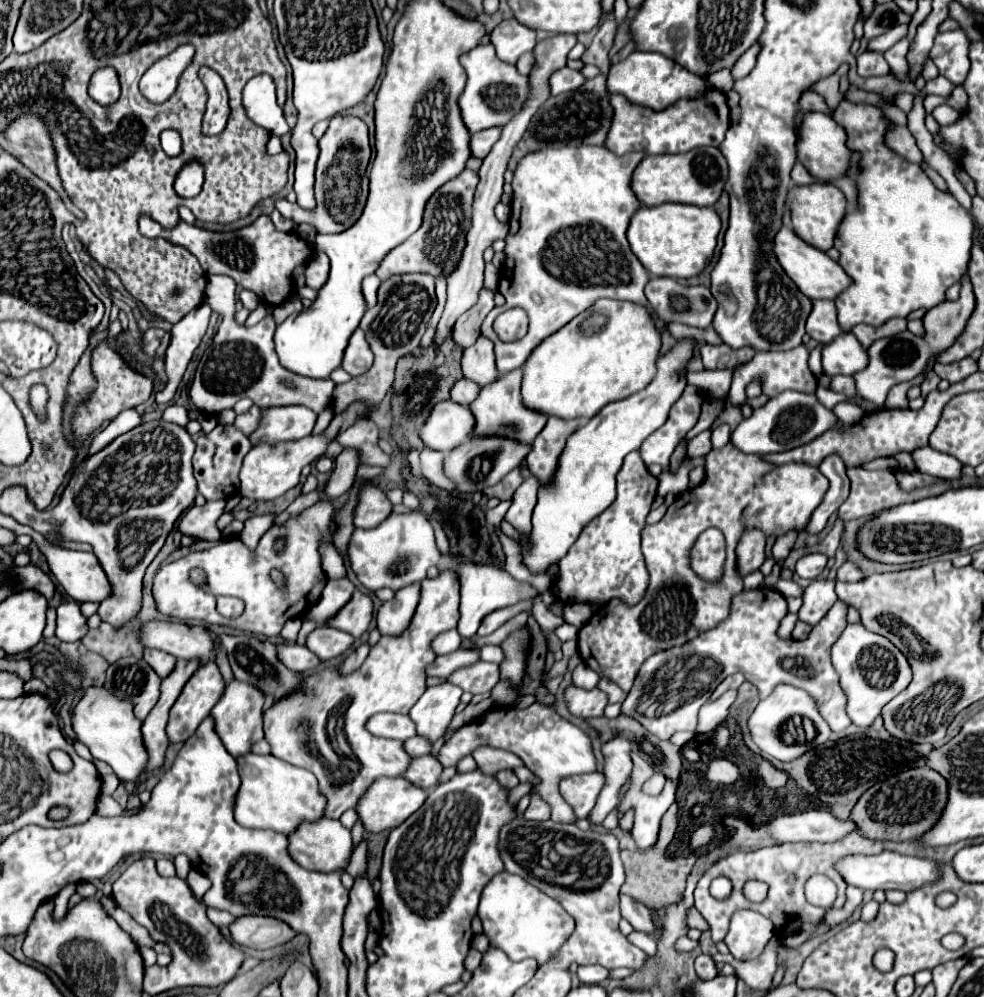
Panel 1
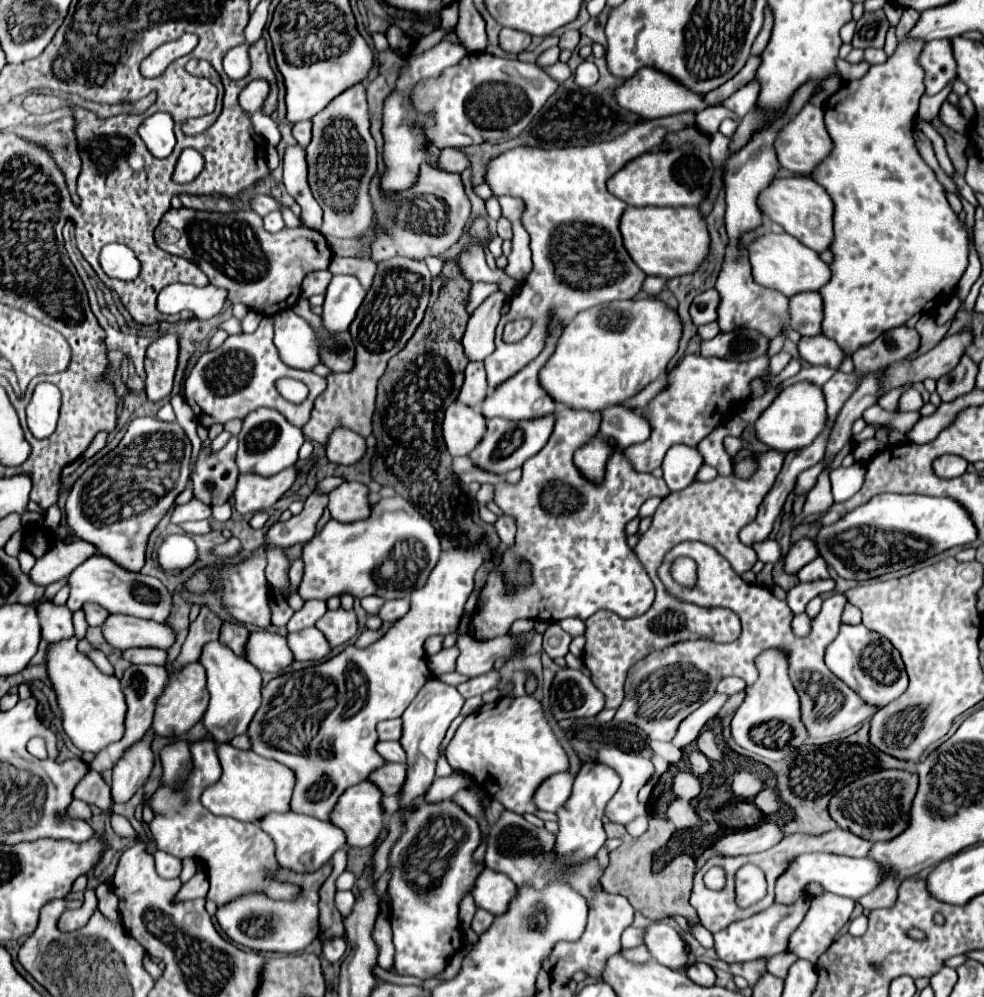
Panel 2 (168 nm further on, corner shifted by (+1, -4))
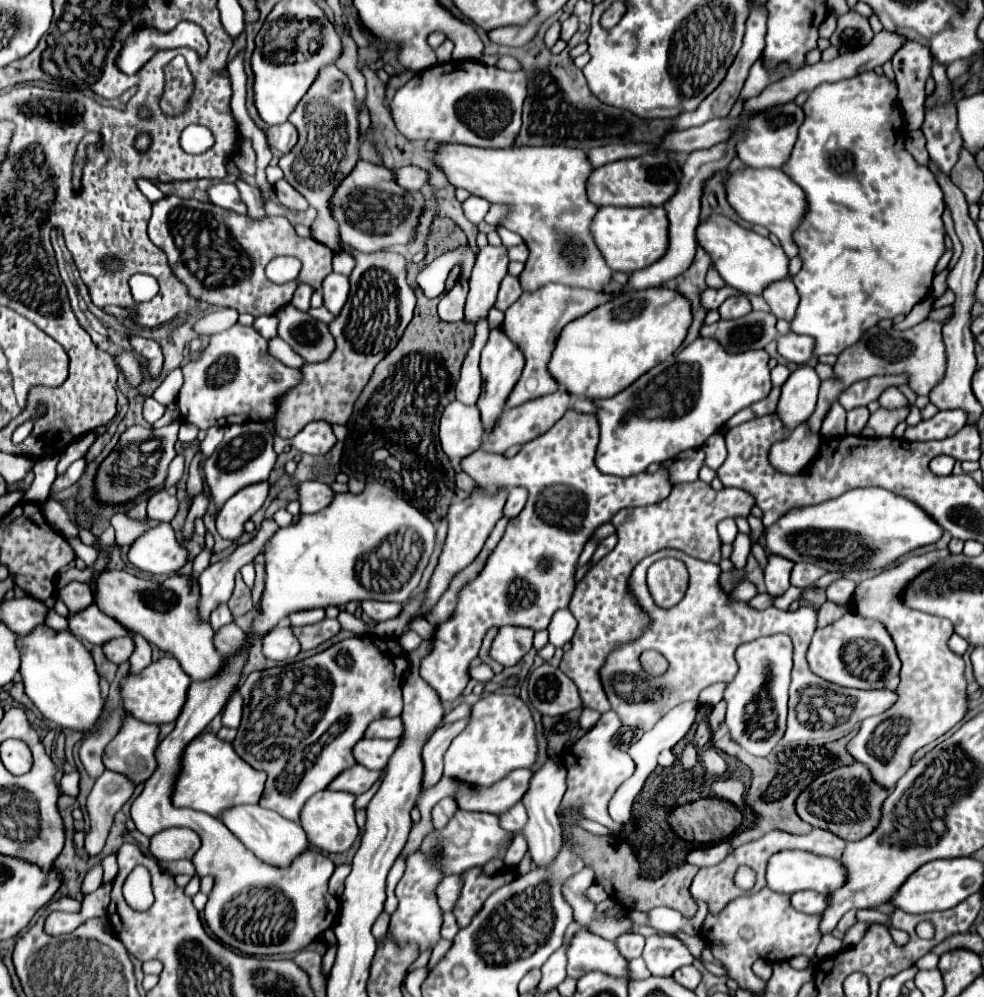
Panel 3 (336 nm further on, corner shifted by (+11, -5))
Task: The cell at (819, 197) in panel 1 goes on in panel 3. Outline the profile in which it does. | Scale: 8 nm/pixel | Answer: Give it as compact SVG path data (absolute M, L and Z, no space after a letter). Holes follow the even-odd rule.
M739 169L727 179L727 201L737 211L741 219L751 225L767 227L777 239L789 257L797 255L797 243L793 243L793 233L803 223L807 213L807 199L801 187L793 183L781 169Z

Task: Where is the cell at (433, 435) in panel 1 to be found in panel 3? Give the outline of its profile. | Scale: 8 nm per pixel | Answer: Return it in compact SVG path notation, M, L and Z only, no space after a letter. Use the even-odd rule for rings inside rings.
M459 401L445 407L439 425L439 439L451 461L459 461L477 451L483 443L483 433L485 429L477 407L463 405Z

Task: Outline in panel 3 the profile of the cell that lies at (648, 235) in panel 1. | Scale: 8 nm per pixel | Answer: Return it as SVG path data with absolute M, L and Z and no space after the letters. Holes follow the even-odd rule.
M601 207L593 219L593 237L607 265L613 271L623 271L627 275L653 265L657 259L661 259L661 255L665 255L669 247L667 231L669 231L669 219L665 219L663 207Z

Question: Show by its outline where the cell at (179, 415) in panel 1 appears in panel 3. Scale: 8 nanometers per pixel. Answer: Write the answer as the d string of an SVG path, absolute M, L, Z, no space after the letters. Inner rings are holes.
M147 397L145 399L145 405L143 405L143 417L149 425L153 425L157 419L161 419L165 413L165 407L161 403L157 403L153 397Z

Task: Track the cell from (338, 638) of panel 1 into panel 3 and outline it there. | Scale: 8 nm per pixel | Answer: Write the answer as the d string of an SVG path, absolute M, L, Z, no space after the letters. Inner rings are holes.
M275 627L263 639L263 653L267 659L285 661L297 657L299 651L301 643L297 643L297 637L293 635L291 627Z

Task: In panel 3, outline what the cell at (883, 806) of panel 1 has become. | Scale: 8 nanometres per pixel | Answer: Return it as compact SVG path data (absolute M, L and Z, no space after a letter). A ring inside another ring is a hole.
M853 763L849 767L839 767L827 775L817 777L797 799L797 813L801 819L811 823L813 827L827 829L845 841L859 841L877 829L881 819L881 807L887 799L889 789L873 783L873 775L869 775L869 767L863 763Z

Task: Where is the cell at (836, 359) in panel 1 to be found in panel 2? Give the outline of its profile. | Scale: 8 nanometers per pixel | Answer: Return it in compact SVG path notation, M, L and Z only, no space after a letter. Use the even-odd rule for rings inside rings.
M817 334L817 336L803 336L797 344L797 350L799 350L799 356L801 360L809 362L811 366L827 366L827 368L833 368L837 370L841 360L843 360L843 350L839 350L837 342L823 336L823 334Z

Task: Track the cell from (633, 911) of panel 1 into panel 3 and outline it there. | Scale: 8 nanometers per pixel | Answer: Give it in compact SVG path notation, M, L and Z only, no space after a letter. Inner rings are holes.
M653 933L647 937L643 959L651 975L657 977L671 977L679 967L691 965L695 961L681 939L665 933Z

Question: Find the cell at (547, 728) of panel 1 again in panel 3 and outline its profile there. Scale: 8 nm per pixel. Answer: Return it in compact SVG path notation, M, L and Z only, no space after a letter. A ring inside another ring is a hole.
M491 693L473 705L465 731L461 731L445 751L445 775L465 783L477 783L479 787L491 787L497 779L505 779L509 771L531 769L535 761L537 737L529 707L517 695Z

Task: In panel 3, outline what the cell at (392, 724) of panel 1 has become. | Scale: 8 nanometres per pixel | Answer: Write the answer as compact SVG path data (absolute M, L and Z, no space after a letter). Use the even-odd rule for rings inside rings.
M399 717L377 719L377 721L373 721L367 727L365 737L367 739L373 739L373 737L379 737L379 739L399 739L401 737L401 731L403 731L403 725L401 725L401 719Z

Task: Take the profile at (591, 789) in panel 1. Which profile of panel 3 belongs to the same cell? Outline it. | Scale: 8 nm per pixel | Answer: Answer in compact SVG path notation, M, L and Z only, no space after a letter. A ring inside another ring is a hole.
M517 769L517 771L511 771L503 781L495 783L489 789L461 783L455 801L459 809L465 809L465 811L505 813L523 799L525 791L529 789L531 777L533 777L531 769Z

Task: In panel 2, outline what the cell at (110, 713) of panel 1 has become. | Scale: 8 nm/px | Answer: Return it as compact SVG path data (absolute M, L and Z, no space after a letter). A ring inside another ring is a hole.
M77 638L59 640L47 646L45 666L53 690L57 694L57 704L61 710L61 720L67 736L81 752L97 754L107 744L117 742L123 736L123 720L125 720L125 696L121 690L121 682L115 676L103 674L85 654L77 650Z

